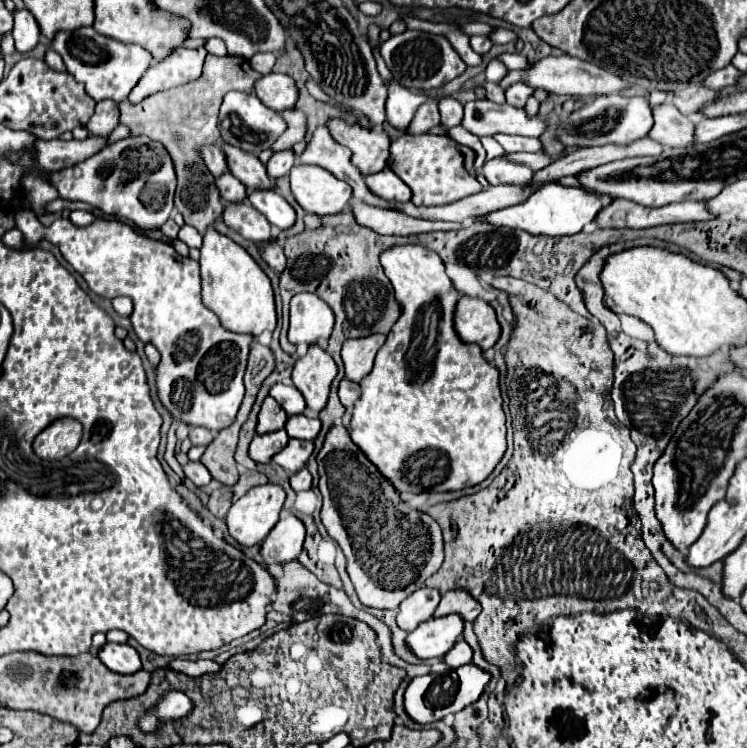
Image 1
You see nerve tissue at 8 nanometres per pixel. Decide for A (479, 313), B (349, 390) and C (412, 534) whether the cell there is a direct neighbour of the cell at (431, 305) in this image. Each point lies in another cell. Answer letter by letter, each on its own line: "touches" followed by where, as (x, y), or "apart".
A: touches (456, 330)
B: touches (359, 397)
C: touches (373, 463)

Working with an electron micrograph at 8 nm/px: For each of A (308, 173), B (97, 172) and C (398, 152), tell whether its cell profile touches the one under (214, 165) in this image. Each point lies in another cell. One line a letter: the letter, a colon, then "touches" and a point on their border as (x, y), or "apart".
A: apart
B: apart
C: apart

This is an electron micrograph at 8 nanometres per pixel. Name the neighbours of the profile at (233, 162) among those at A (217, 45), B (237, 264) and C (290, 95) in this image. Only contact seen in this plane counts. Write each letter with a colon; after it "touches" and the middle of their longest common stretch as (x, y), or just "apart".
A: apart
B: apart
C: apart

